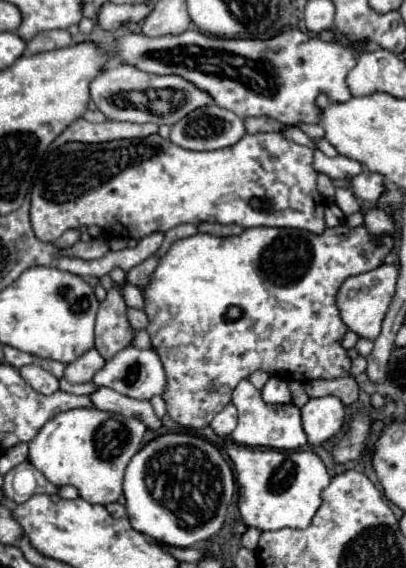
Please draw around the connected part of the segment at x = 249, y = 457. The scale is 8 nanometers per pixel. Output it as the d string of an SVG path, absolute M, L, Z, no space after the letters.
M224 437L224 449L230 455L237 485L240 485L238 509L248 527L260 531L276 531L284 527L304 529L310 525L322 499L320 493L328 487L330 475L326 465L314 451L276 451L250 449L236 445Z

